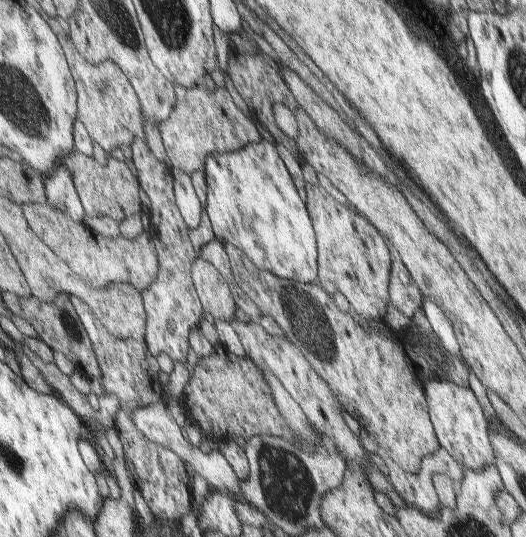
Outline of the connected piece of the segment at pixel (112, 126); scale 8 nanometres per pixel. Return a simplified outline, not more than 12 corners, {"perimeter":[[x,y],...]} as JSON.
{"perimeter":[[48,16],[70,60],[79,119],[106,152],[145,140],[143,106],[114,61],[89,63]]}

